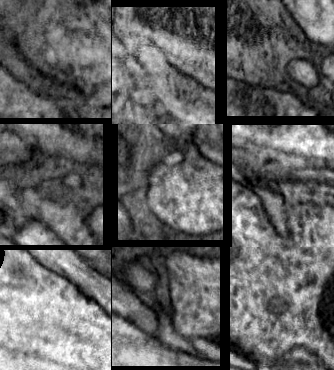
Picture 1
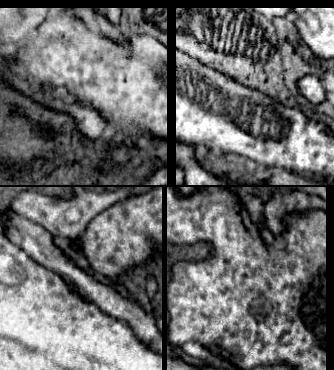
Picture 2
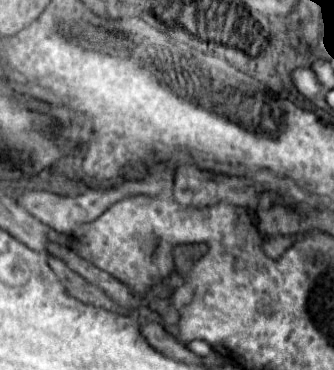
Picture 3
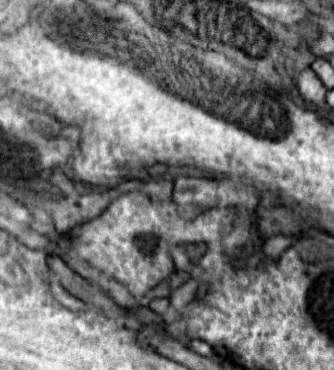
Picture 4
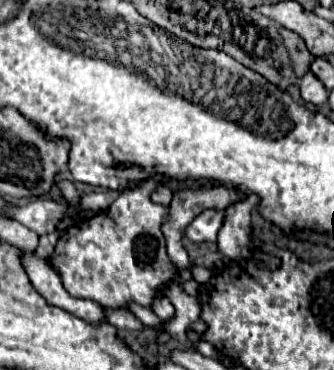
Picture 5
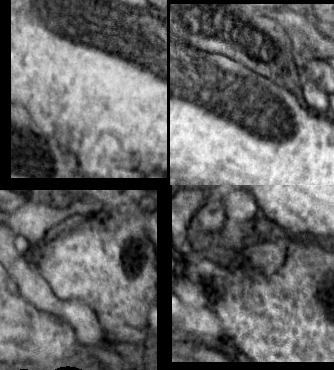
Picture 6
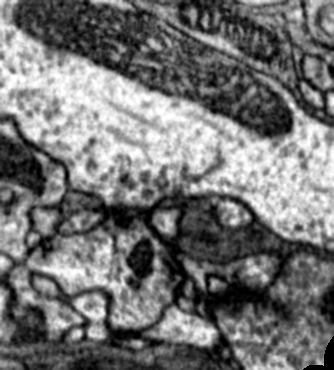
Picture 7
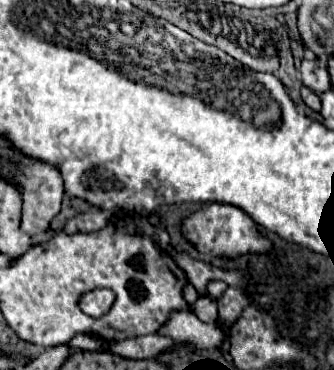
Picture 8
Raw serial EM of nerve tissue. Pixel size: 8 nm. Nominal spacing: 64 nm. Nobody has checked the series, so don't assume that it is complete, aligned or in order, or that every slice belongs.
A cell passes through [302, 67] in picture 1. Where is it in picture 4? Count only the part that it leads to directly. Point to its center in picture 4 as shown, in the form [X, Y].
[309, 84]

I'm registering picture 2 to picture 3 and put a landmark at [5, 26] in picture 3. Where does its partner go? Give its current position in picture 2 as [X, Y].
[5, 34]

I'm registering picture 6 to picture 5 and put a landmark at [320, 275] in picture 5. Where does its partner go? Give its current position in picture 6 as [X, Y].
[325, 267]

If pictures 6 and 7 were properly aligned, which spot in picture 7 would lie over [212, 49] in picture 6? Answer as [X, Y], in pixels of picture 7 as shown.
[209, 46]

